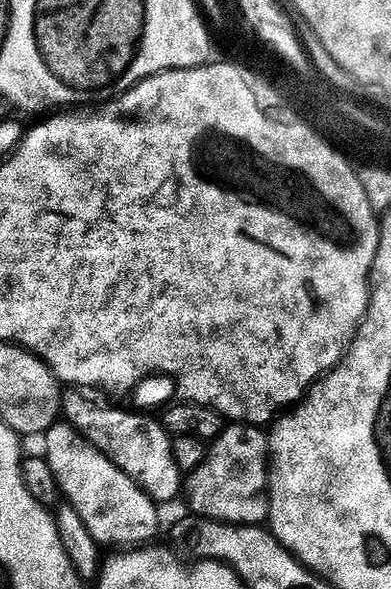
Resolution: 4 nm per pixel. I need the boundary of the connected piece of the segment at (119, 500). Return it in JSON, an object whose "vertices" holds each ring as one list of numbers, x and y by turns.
{"vertices":[[57,423,49,427,48,432,43,434,42,441,43,456,50,463,50,471,54,471,54,479,63,500,72,505,74,511,78,511,78,515,82,515,82,523,86,523,90,535,94,535,100,546,116,545,112,547,127,551,137,547,148,547,155,542,152,540,160,529,161,510,156,502,150,500,109,457,102,455,102,451,95,449,77,429,73,429,67,423]]}

